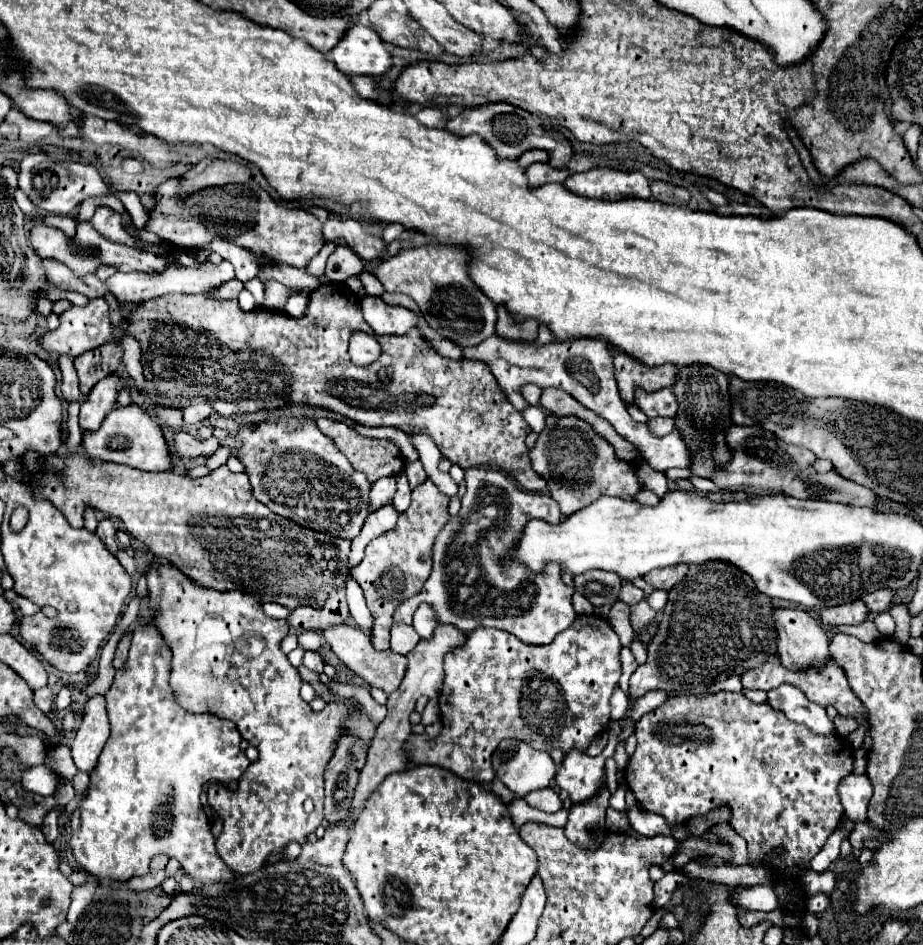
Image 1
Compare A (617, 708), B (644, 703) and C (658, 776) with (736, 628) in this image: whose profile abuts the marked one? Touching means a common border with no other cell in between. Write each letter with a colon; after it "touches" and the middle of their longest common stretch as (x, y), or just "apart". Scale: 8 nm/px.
A: touches (628, 703)
B: touches (646, 693)
C: touches (688, 693)

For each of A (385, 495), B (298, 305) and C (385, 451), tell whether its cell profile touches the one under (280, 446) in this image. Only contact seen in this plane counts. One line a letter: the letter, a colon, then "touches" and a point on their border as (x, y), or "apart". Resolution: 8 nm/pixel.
A: touches (370, 497)
B: apart
C: touches (342, 452)

